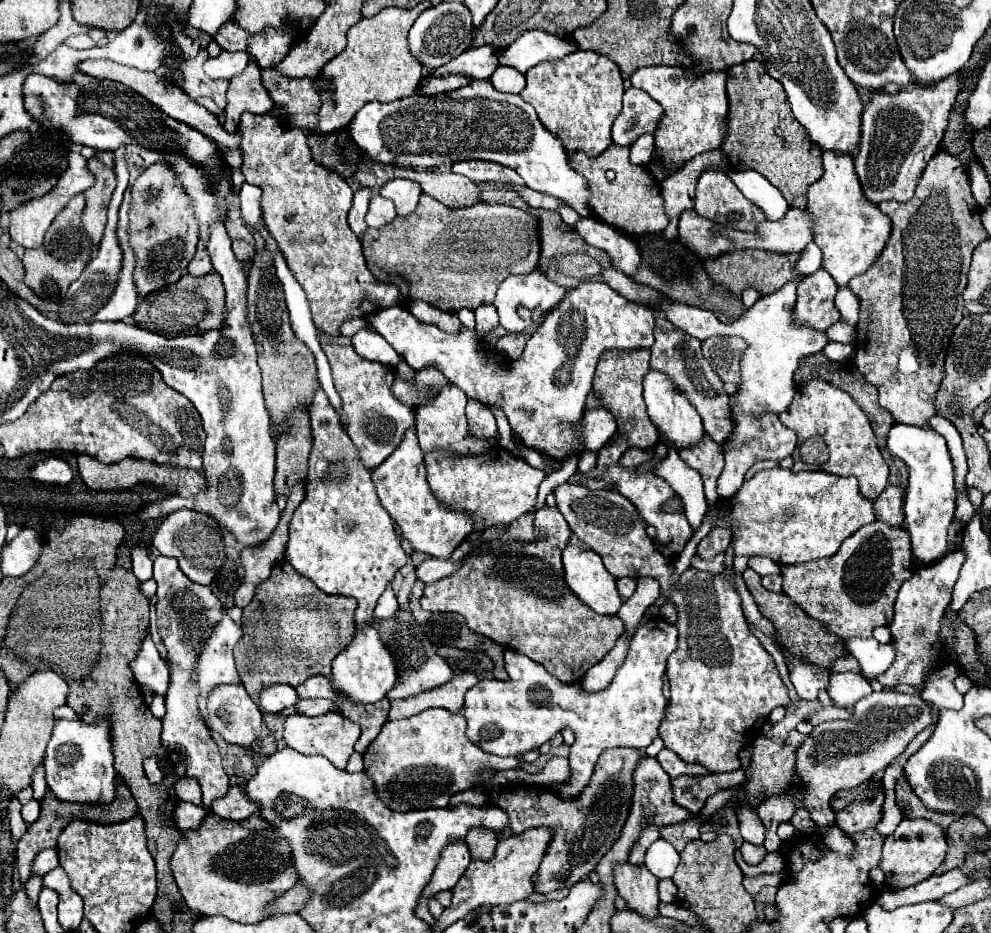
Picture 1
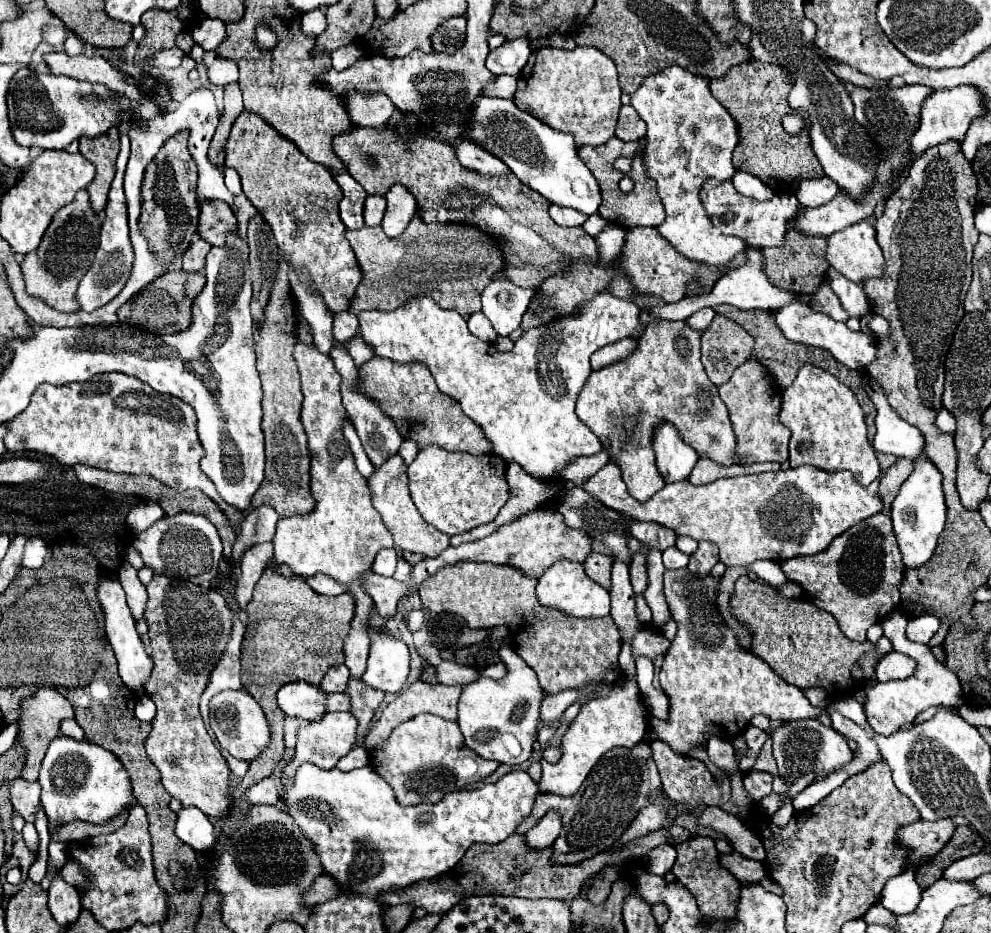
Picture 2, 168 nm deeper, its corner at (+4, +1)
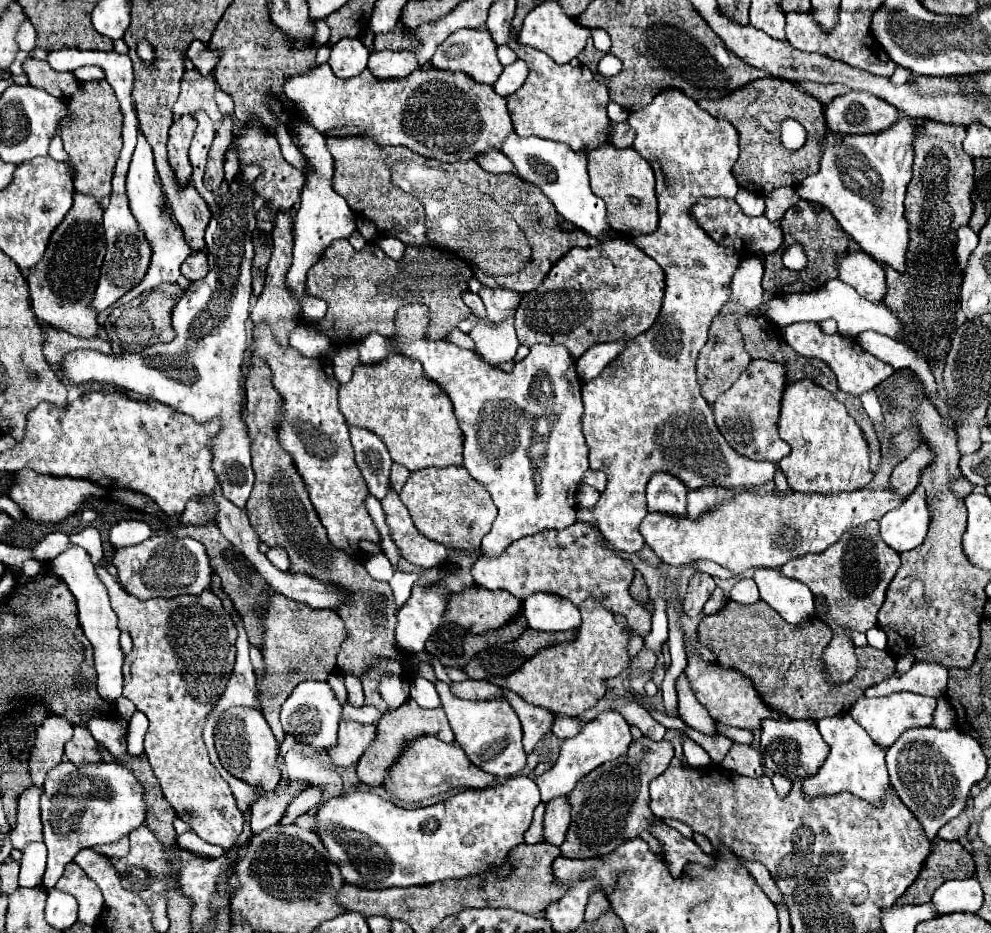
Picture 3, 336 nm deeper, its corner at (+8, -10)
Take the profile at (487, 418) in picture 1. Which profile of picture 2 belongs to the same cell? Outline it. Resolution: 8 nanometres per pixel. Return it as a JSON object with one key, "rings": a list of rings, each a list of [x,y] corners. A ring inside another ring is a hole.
{"rings":[[[373,357],[359,367],[359,391],[377,401],[385,415],[389,415],[399,433],[405,439],[413,439],[419,449],[439,445],[445,451],[465,451],[471,455],[485,455],[491,451],[491,443],[483,439],[483,433],[467,415],[463,415],[457,403],[451,403],[437,387],[435,379],[423,363],[395,363],[391,359]]]}

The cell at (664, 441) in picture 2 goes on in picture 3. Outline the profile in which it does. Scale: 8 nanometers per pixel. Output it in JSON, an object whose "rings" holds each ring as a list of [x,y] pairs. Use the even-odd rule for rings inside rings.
{"rings":[[[655,472],[647,484],[647,508],[649,512],[687,514],[687,486],[679,478],[667,472]]]}

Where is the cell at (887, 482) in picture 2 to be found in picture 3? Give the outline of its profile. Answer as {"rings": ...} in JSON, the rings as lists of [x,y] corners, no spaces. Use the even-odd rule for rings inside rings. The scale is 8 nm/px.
{"rings":[[[919,446],[913,450],[903,462],[895,466],[891,472],[891,490],[899,494],[901,498],[907,498],[919,484],[919,474],[921,470],[933,460],[931,450],[927,446]]]}

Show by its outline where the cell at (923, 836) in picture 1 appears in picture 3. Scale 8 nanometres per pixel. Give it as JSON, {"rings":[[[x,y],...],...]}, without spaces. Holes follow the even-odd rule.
{"rings":[[[963,812],[963,814],[959,814],[957,818],[953,818],[953,820],[949,820],[941,830],[939,830],[939,838],[943,838],[943,840],[959,840],[959,838],[963,838],[967,832],[969,832],[969,816],[967,816],[967,812]]]}

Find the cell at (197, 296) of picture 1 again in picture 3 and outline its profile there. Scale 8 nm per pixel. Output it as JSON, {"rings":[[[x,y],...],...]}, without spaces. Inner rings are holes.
{"rings":[[[163,284],[143,292],[129,304],[115,308],[105,322],[111,344],[119,346],[127,354],[127,352],[141,352],[143,348],[159,342],[171,342],[175,338],[175,328],[171,326],[171,310],[175,308],[175,302],[179,302],[183,294],[185,288],[181,288],[179,284]]]}

